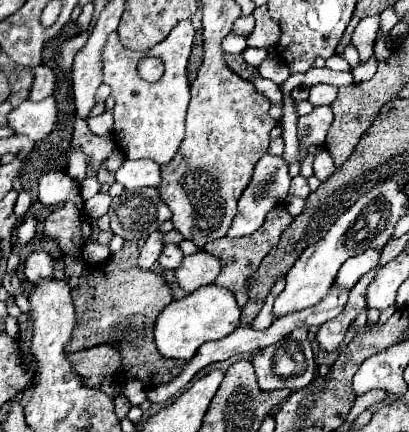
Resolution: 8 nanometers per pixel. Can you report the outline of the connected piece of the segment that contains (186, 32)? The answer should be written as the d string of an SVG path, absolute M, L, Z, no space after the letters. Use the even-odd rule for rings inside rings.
M192 21L178 23L168 35L168 43L138 53L126 49L118 33L110 33L102 49L102 83L110 85L116 101L114 113L114 141L126 153L128 159L154 159L156 163L168 163L184 139L184 117L190 101L190 83L186 75L188 57L194 43ZM146 57L156 57L164 63L164 73L156 83L150 83L138 75L138 63Z

